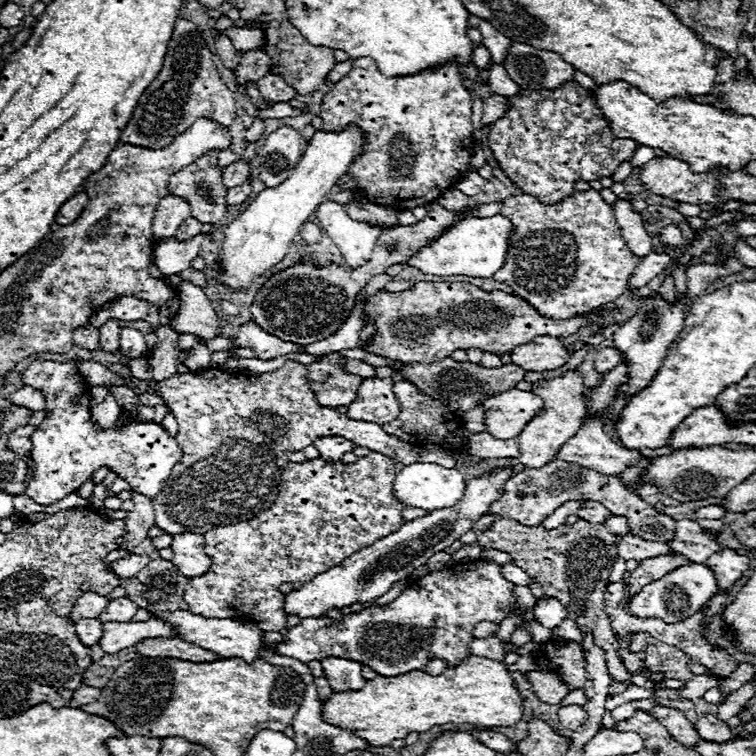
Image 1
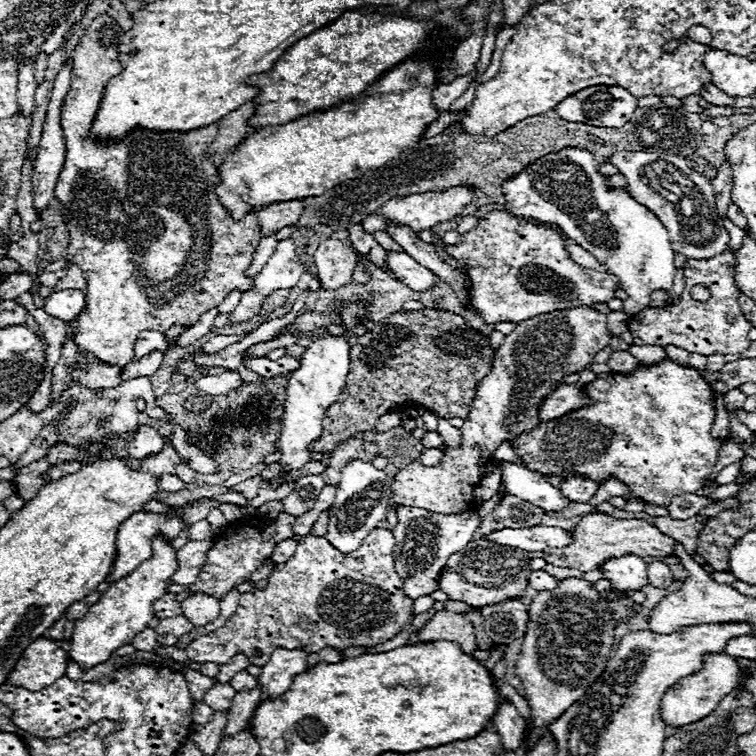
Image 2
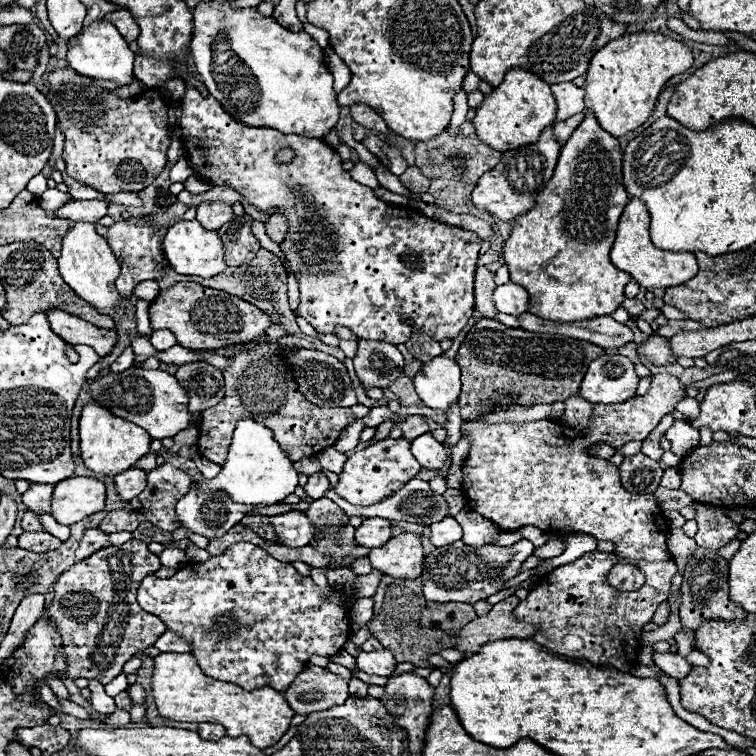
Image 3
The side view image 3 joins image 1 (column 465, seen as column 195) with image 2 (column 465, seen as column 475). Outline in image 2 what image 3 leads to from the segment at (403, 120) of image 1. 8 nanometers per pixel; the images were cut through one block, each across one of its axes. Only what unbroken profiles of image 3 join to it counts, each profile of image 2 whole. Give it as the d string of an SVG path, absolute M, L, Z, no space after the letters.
M492 210L478 220L478 226L466 234L460 234L456 244L444 244L444 250L450 258L458 262L458 268L470 276L470 298L468 308L482 316L486 324L498 322L514 322L520 324L538 314L546 314L552 310L576 308L576 306L592 306L596 302L608 302L614 298L616 278L606 272L596 272L590 268L578 266L566 252L564 238L558 230L548 224L534 224L524 218L512 216L506 210Z

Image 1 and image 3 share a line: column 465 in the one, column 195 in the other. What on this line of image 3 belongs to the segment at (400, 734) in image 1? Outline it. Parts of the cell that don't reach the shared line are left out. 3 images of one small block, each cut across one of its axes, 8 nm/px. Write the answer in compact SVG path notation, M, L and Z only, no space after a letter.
M160 652L158 656L154 656L152 696L162 716L178 722L222 724L228 736L248 736L248 740L256 748L268 748L276 744L286 734L290 720L294 716L294 710L288 706L282 692L276 692L272 688L248 692L236 684L210 678L202 674L192 654Z

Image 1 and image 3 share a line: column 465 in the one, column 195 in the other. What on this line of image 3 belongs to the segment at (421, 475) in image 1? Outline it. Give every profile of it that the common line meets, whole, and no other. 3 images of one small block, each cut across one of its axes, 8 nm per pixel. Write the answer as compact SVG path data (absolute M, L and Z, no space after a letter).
M242 418L236 424L234 438L228 450L228 458L214 478L204 478L196 476L192 482L200 492L226 492L232 502L238 504L262 504L262 506L272 506L282 502L286 496L294 492L298 486L298 472L294 470L292 462L284 456L276 440L272 438L272 430L266 428L264 424L256 422L254 418Z

